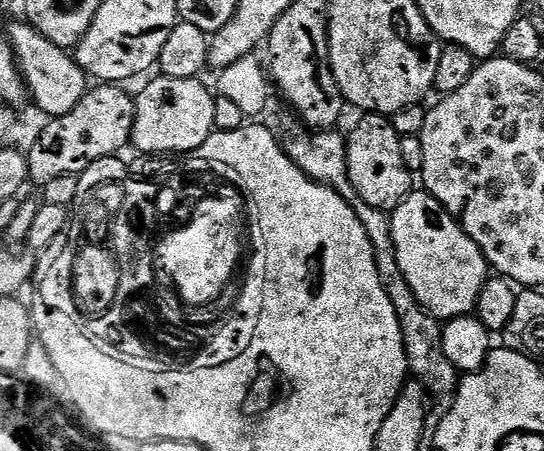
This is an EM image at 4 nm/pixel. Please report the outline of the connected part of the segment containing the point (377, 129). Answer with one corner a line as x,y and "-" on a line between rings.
369,113
361,118
361,121
353,127
352,134
349,132
346,137
348,143
346,167
350,171
350,183
354,183
354,191
358,191
358,195
362,195
362,199
366,199
366,203
370,203
370,207
385,211
397,209
414,189
414,185
412,185
414,175
408,170
402,159
401,137
394,131
392,122
387,116

